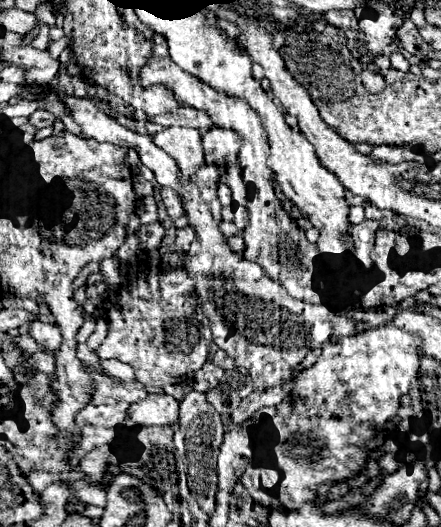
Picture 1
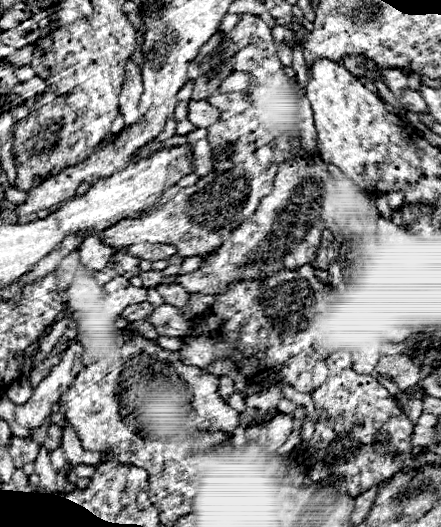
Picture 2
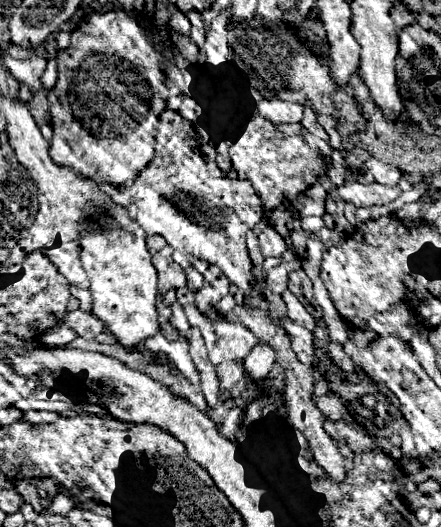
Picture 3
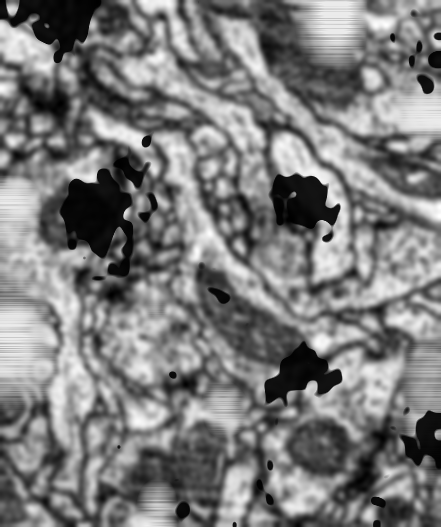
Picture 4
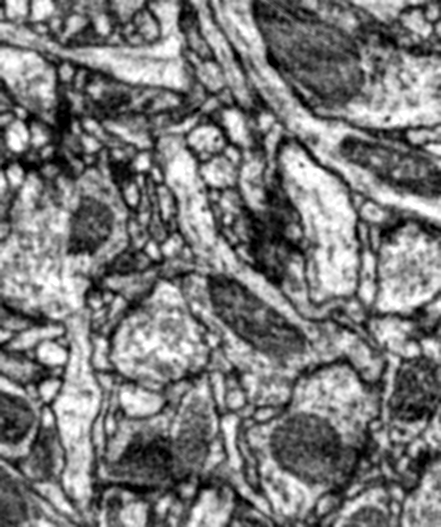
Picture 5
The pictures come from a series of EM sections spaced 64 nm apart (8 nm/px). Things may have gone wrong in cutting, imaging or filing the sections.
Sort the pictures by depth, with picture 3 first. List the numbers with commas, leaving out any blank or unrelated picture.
3, 5, 4, 1, 2

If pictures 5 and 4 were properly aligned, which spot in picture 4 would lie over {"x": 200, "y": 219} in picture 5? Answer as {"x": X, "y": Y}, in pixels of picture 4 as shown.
{"x": 200, "y": 215}

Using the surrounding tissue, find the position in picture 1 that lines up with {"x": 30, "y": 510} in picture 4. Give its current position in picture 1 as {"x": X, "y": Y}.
{"x": 26, "y": 497}

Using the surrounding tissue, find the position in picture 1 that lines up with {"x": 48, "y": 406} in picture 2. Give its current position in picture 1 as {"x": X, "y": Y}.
{"x": 67, "y": 109}

